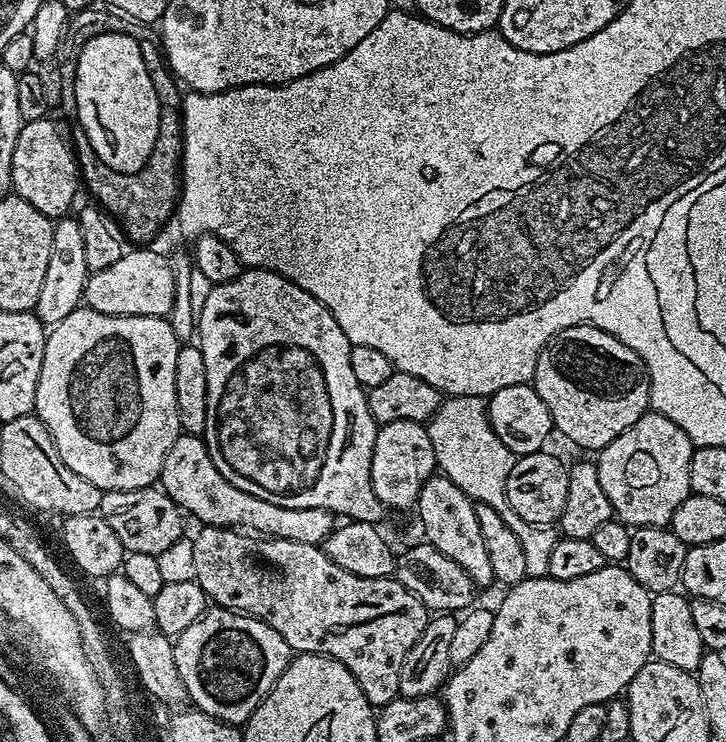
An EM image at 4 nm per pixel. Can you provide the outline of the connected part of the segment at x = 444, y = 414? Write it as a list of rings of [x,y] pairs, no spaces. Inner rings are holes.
[[[448,396],[441,399],[440,409],[435,412],[426,424],[430,434],[430,442],[434,446],[434,458],[439,471],[452,480],[458,481],[460,488],[473,498],[486,498],[487,503],[497,506],[505,503],[506,478],[510,478],[510,470],[514,470],[517,456],[513,454],[494,434],[494,426],[490,426],[488,417],[488,400],[483,396]]]

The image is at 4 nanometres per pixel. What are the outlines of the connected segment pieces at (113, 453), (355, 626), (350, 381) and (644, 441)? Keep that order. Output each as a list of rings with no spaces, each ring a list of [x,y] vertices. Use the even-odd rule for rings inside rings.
[[[81,306],[51,325],[44,341],[35,415],[48,428],[62,462],[74,474],[82,474],[86,482],[94,482],[104,492],[150,488],[159,481],[162,462],[182,435],[174,394],[174,362],[181,347],[163,316],[111,316]]]
[[[204,526],[199,530],[201,532],[192,540],[195,581],[213,605],[264,621],[286,640],[293,653],[312,652],[342,662],[374,706],[386,705],[400,696],[398,678],[402,674],[402,662],[406,662],[406,654],[414,642],[418,642],[430,619],[429,610],[414,593],[395,578],[362,578],[350,574],[350,570],[342,570],[342,566],[326,555],[323,547],[315,544],[257,539],[255,535],[241,534],[230,528]]]
[[[248,268],[241,271],[234,282],[213,284],[207,289],[208,297],[198,308],[198,347],[202,350],[202,359],[206,362],[206,402],[218,400],[222,386],[230,372],[236,368],[236,480],[233,485],[238,490],[246,490],[246,494],[254,494],[254,498],[262,498],[266,502],[274,502],[274,506],[286,506],[298,510],[326,510],[349,521],[361,520],[367,524],[379,525],[378,494],[374,494],[374,486],[370,482],[370,462],[374,454],[374,438],[378,427],[376,419],[370,414],[366,389],[354,378],[354,369],[350,367],[350,350],[352,343],[346,338],[342,326],[330,314],[330,310],[314,294],[302,290],[295,284],[265,268]]]
[[[649,410],[634,426],[627,428],[614,442],[599,449],[600,460],[595,461],[598,482],[610,498],[615,519],[632,528],[666,528],[671,525],[674,510],[692,492],[690,486],[690,458],[694,445],[670,418]]]

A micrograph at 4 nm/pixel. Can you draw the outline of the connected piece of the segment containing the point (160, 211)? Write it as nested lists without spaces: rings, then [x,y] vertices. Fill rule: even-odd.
[[[160,112],[160,125],[158,126],[158,138],[154,142],[154,150],[142,166],[142,170],[137,172],[115,172],[110,166],[106,166],[101,160],[90,158],[88,139],[84,133],[76,130],[70,136],[70,143],[76,154],[76,166],[80,169],[80,178],[83,187],[88,188],[88,192],[93,201],[103,208],[113,220],[120,226],[120,231],[129,241],[133,240],[133,245],[144,246],[152,240],[164,228],[164,223],[168,219],[173,219],[178,208],[178,197],[182,191],[182,161],[184,158],[184,122],[182,112]]]

